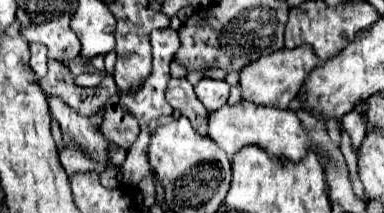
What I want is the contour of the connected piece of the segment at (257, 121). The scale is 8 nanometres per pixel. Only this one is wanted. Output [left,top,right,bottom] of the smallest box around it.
[208,100,314,162]

